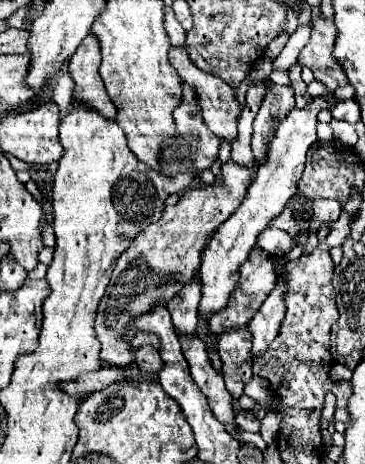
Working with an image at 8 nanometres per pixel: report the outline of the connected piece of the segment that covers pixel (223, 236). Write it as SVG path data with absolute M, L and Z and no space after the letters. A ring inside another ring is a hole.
M313 99L305 109L293 109L287 113L283 121L277 125L277 133L269 145L267 161L259 165L257 175L247 191L247 197L243 199L243 205L211 235L203 257L201 257L201 269L199 269L199 281L201 281L201 303L199 303L199 317L207 325L207 317L211 313L219 313L227 307L227 301L231 293L235 291L235 285L239 283L239 267L247 261L251 251L257 247L259 233L269 227L269 223L283 211L285 203L297 193L299 177L303 175L305 167L305 155L309 147L317 141L315 125L317 125L317 113L327 103L321 99Z

